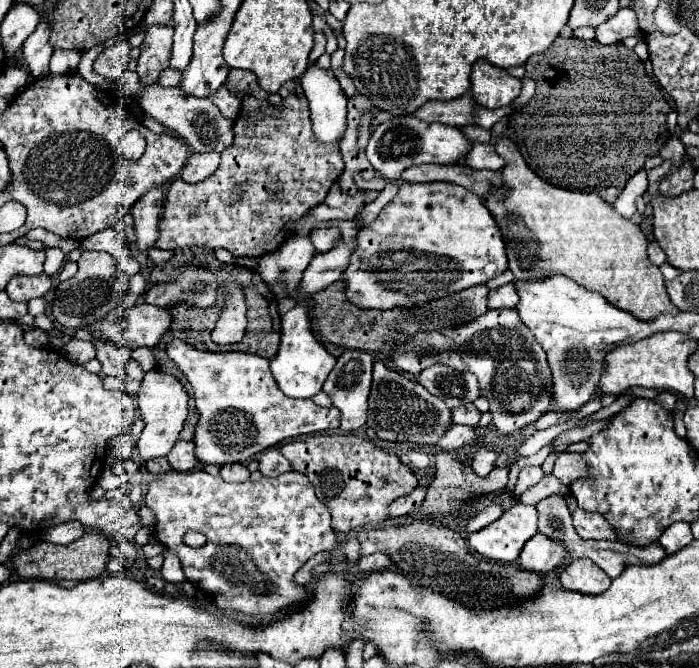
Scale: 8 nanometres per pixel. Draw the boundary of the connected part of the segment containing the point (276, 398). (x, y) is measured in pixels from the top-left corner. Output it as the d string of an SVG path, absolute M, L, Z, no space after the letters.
M181 340L167 342L167 354L193 386L199 422L195 426L195 456L201 464L247 462L251 456L287 438L335 430L341 424L337 408L321 408L311 400L287 398L273 380L269 360L243 352L203 352Z

